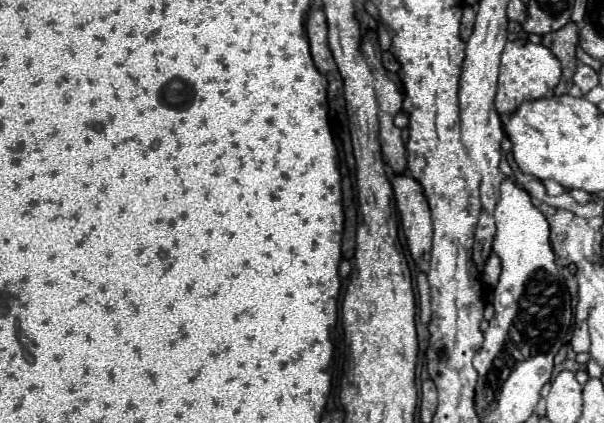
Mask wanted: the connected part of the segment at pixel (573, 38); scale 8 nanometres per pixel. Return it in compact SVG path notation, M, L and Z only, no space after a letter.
M569 22L567 26L563 26L559 32L549 32L543 36L541 44L547 46L555 58L561 62L561 68L563 68L563 76L561 76L561 82L557 84L557 88L553 90L555 96L563 96L571 90L573 82L573 74L575 74L575 68L577 68L577 58L575 58L575 46L577 46L577 24Z

